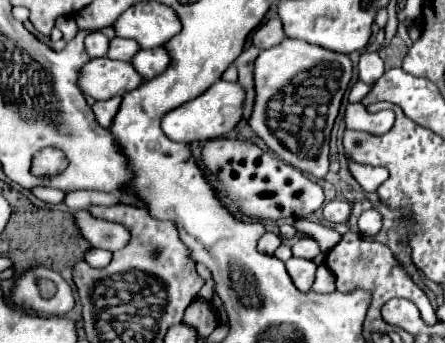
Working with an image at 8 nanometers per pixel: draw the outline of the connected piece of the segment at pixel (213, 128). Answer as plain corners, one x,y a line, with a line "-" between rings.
219,80
211,88
207,88
201,96
181,104
175,110
169,110
161,118
161,130
165,132
165,136
169,140
173,140
173,142
187,142
187,144
189,142
203,142
203,140
225,136
241,120
243,98
245,98
245,92
237,86
237,82

